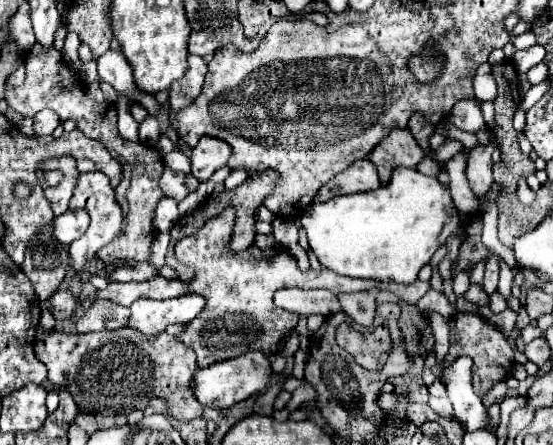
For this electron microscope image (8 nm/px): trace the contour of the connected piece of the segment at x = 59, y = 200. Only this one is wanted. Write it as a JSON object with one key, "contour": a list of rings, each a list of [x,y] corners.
{"contour":[[[66,155],[66,166],[62,164],[62,171],[64,171],[64,179],[58,187],[46,186],[44,182],[44,195],[48,199],[48,203],[52,205],[52,211],[54,211],[54,217],[62,215],[68,211],[68,203],[70,203],[70,197],[72,197],[72,191],[74,191],[74,185],[76,185],[76,177],[78,177],[78,169],[76,169],[76,161],[72,157]]]}

